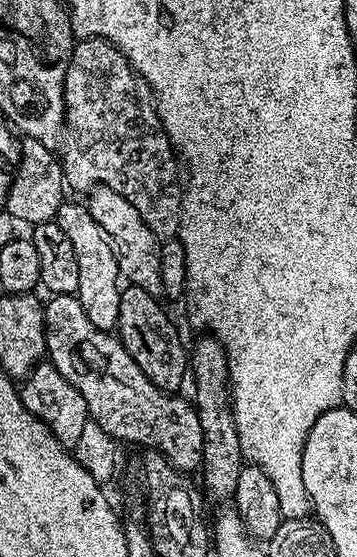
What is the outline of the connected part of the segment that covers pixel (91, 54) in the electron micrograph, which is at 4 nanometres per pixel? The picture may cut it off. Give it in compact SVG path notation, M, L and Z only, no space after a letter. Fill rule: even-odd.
M87 37L78 40L74 44L73 54L65 72L65 129L67 130L67 149L69 145L74 159L82 161L89 168L90 179L97 181L93 183L100 183L104 188L113 189L119 195L123 195L123 199L127 199L127 203L131 203L131 207L135 207L135 211L139 211L139 215L145 220L147 227L158 239L173 239L177 237L177 228L181 226L181 198L183 196L183 173L181 181L181 173L177 170L177 159L179 163L178 154L175 152L173 142L165 134L165 128L157 114L157 106L152 89L149 88L148 83L139 74L133 72L133 66L129 64L126 57L110 41L105 41L102 37Z

